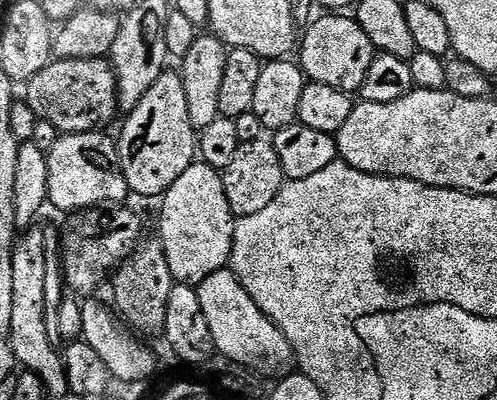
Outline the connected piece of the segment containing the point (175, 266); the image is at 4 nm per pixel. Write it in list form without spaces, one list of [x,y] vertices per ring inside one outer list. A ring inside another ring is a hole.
[[[196,161],[164,192],[161,202],[161,233],[169,269],[178,283],[198,284],[210,273],[230,262],[235,216],[225,197],[222,174],[202,161]]]

